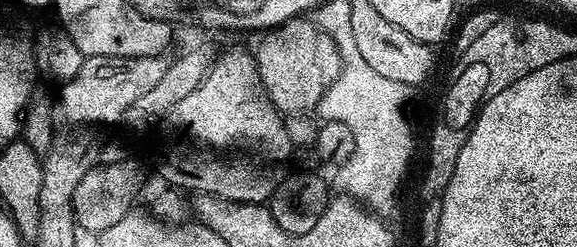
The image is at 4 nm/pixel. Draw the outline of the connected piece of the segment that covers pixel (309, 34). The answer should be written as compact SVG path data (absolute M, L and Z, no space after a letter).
M308 18L292 19L286 25L273 27L261 38L254 53L271 102L282 114L313 111L341 72L341 54L334 40Z

